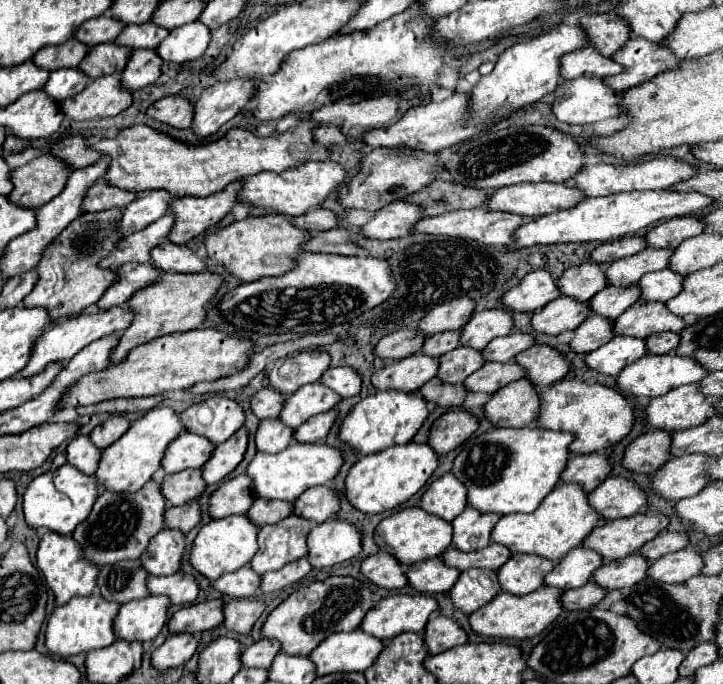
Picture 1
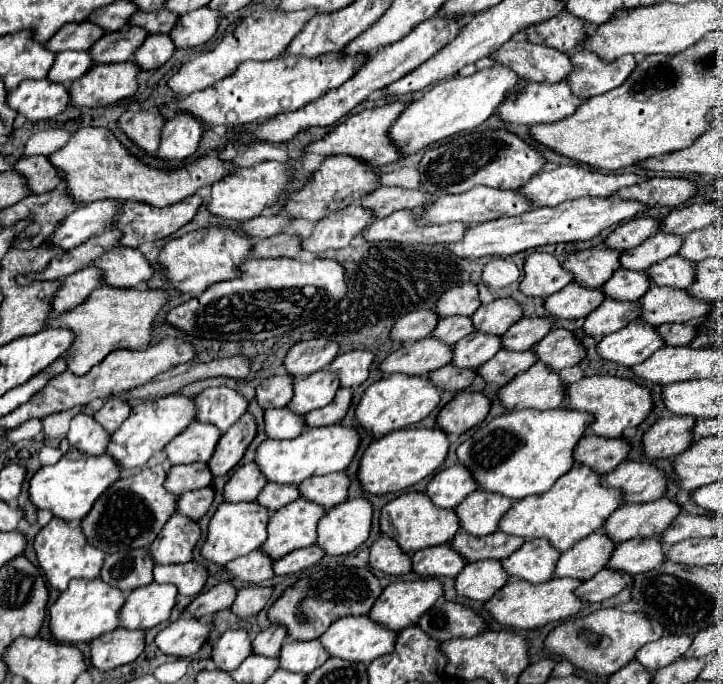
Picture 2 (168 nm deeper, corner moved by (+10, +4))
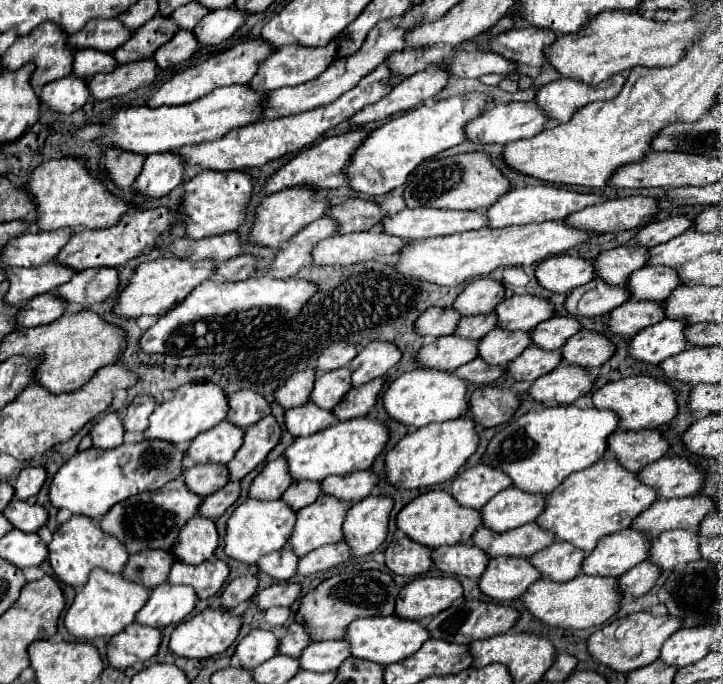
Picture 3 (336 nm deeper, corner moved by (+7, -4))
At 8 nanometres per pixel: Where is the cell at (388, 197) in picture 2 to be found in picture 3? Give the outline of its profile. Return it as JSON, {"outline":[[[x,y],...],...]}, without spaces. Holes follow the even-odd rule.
{"outline":[[[351,198],[343,204],[333,206],[327,216],[339,220],[339,234],[349,234],[379,230],[379,224],[385,216],[389,216],[389,212],[371,200]]]}

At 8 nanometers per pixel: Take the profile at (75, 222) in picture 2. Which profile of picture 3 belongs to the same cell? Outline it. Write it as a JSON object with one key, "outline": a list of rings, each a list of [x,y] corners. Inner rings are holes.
{"outline":[[[71,228],[63,230],[37,230],[37,232],[25,232],[23,236],[9,242],[9,246],[3,250],[1,260],[9,266],[43,266],[51,262],[61,248],[69,242],[73,236]]]}

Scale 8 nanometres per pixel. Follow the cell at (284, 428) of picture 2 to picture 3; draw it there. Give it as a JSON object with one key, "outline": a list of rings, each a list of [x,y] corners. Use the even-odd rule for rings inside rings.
{"outline":[[[307,402],[299,408],[285,410],[285,428],[293,438],[311,436],[329,424],[333,424],[335,418],[331,418],[329,410],[317,408],[313,402]]]}

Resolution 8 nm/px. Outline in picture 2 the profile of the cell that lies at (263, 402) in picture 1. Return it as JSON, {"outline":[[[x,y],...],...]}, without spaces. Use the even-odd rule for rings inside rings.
{"outline":[[[288,372],[264,380],[256,388],[256,400],[262,408],[284,408],[292,400],[294,378]]]}

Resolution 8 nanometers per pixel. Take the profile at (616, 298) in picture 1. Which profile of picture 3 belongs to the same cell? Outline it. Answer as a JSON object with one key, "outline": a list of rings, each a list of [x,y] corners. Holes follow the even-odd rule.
{"outline":[[[643,266],[629,276],[625,290],[635,300],[663,302],[677,286],[677,270],[671,270],[667,266]]]}

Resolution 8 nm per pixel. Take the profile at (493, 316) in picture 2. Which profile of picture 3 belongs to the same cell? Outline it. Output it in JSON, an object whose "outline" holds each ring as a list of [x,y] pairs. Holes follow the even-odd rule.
{"outline":[[[511,296],[495,308],[495,316],[497,326],[503,330],[529,332],[553,316],[553,306],[537,296]]]}

